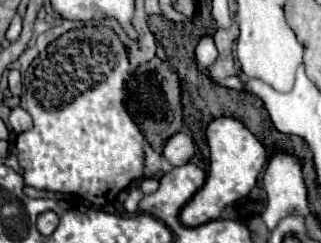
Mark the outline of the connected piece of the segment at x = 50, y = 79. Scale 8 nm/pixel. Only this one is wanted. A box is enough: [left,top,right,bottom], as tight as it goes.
[16,26,144,206]

